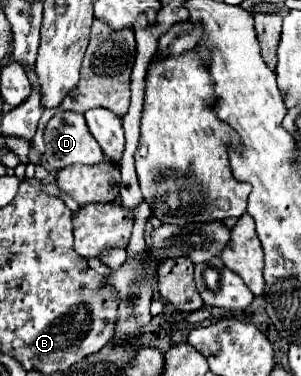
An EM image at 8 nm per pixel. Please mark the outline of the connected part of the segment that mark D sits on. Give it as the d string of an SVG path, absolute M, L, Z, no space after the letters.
M58 110L44 128L44 162L62 170L70 164L98 164L104 160L102 148L88 132L82 114Z

